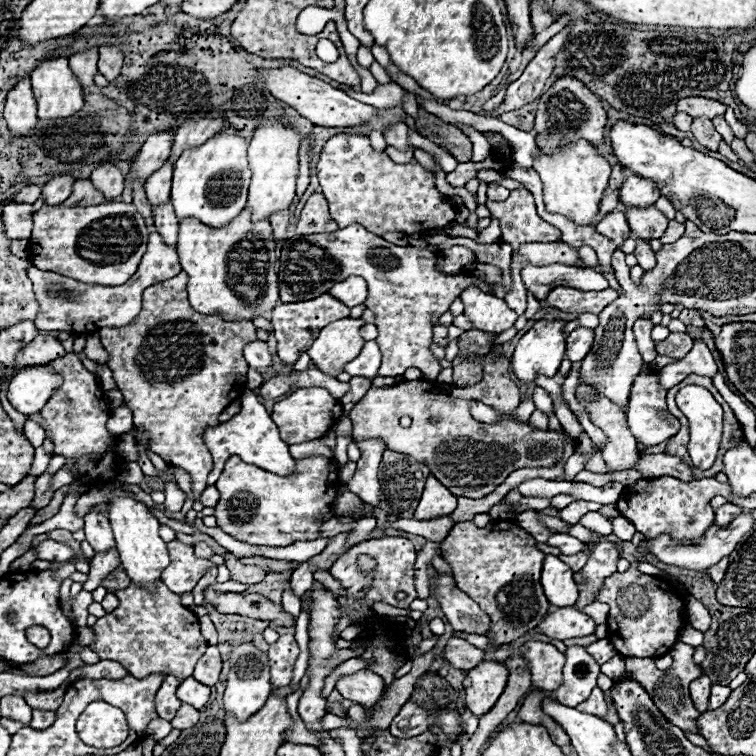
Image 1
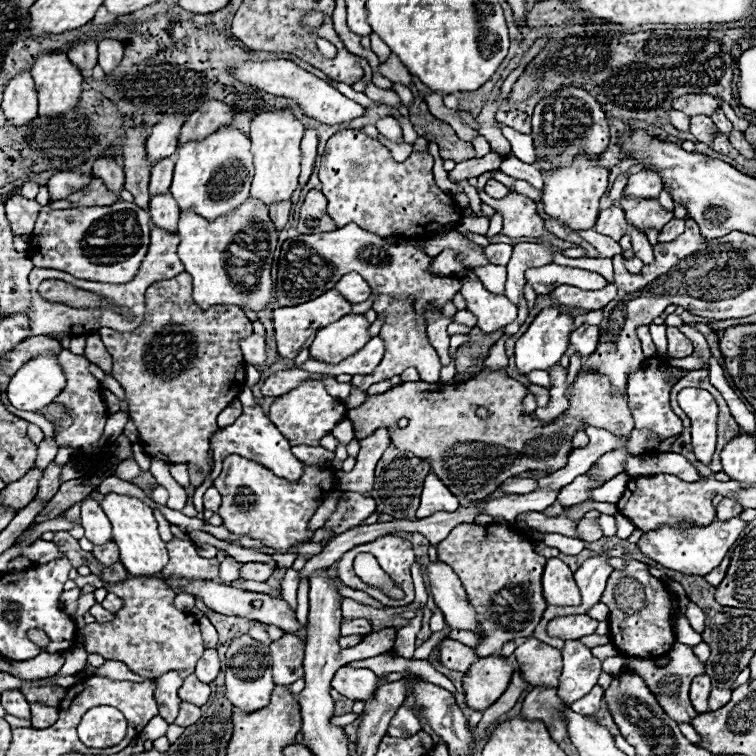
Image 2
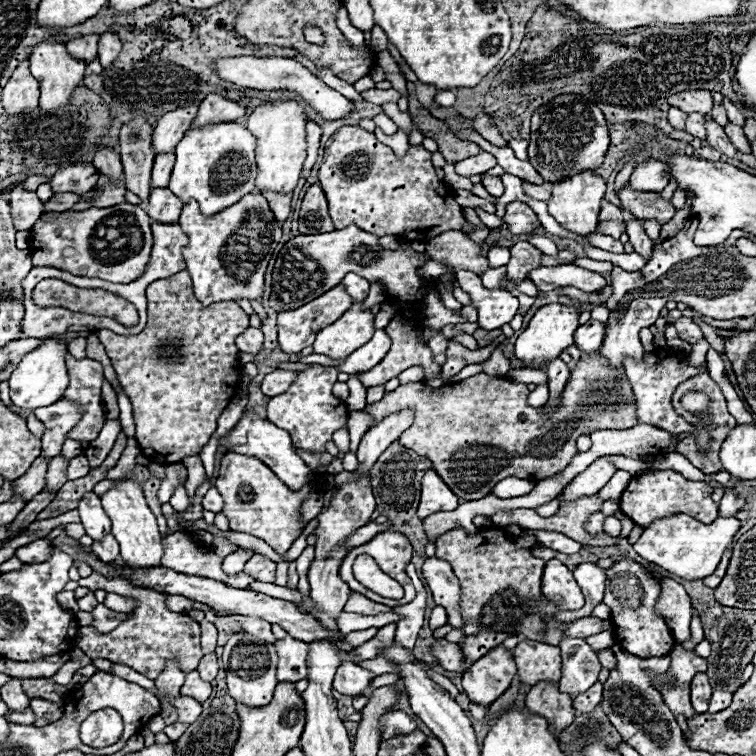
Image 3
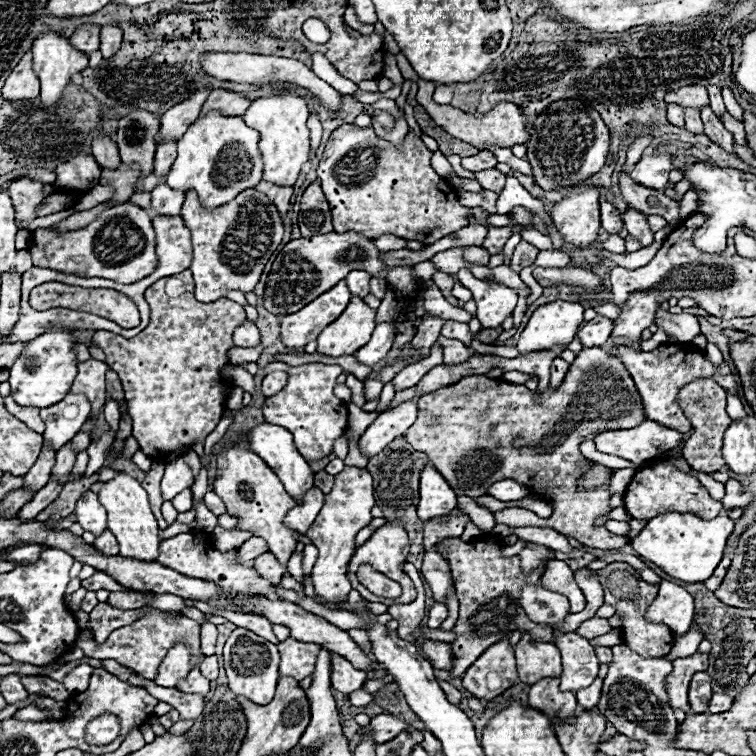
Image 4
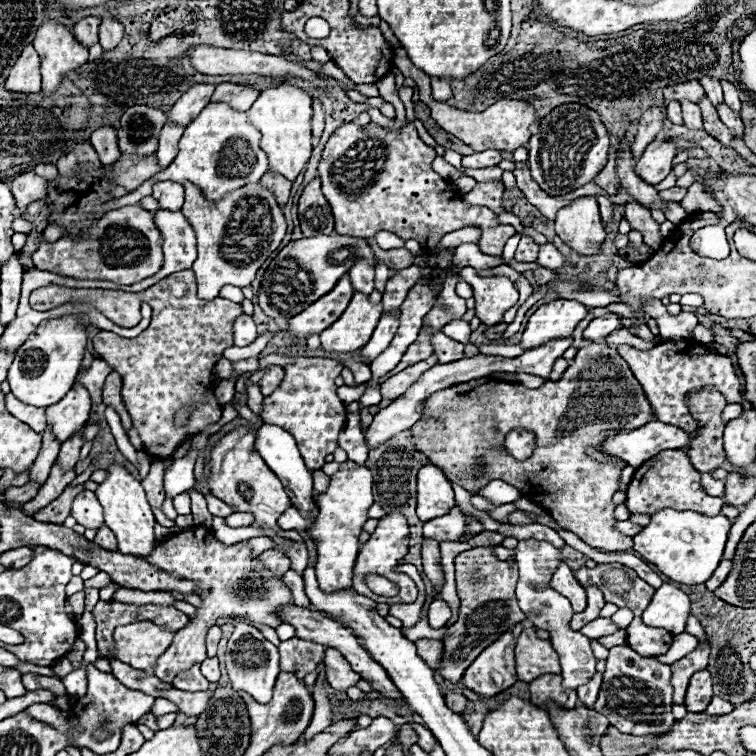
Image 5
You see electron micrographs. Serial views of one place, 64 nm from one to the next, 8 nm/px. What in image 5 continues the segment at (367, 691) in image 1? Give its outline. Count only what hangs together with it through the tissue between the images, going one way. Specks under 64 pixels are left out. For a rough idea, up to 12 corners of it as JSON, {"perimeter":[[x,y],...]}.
{"perimeter":[[326,648],[326,680],[336,690],[356,686],[348,660],[334,648]]}

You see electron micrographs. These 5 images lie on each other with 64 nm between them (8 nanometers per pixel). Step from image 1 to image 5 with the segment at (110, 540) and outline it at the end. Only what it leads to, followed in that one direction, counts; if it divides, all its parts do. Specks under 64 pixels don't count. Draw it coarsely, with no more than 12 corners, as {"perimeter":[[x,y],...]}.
{"perimeter":[[90,490],[80,492],[70,514],[84,528],[104,524],[102,506]]}

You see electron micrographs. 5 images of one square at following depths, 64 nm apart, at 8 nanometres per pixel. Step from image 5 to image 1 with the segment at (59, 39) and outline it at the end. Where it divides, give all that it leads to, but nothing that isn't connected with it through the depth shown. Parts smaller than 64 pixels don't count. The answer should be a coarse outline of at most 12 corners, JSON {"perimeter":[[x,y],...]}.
{"perimeter":[[68,58],[42,60],[30,74],[38,118],[82,110]]}

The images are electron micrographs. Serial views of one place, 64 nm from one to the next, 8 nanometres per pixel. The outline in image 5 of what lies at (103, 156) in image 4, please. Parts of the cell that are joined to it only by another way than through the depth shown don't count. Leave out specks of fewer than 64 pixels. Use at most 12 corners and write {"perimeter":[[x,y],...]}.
{"perimeter":[[100,126],[90,142],[102,164],[120,158],[118,128]]}

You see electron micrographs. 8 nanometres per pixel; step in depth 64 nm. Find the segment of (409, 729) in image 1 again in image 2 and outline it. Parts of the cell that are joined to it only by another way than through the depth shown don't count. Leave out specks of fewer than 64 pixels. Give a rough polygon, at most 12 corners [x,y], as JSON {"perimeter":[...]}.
{"perimeter":[[398,708],[386,736],[408,738],[420,732],[414,710]]}

